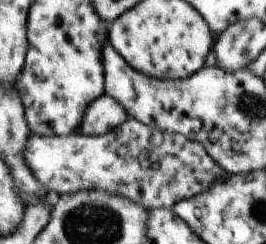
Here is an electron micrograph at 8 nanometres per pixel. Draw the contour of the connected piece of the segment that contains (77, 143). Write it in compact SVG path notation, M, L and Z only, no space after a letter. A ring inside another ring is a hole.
M132 117L100 136L83 136L75 132L68 136L31 134L22 156L36 180L53 197L85 190L102 190L102 192L108 192L114 196L122 196L134 204L140 204L146 210L172 209L180 200L188 200L192 196L206 192L218 178L222 178L226 174L202 144L186 138L183 134L175 135L171 132L162 132L159 128L151 129Z

